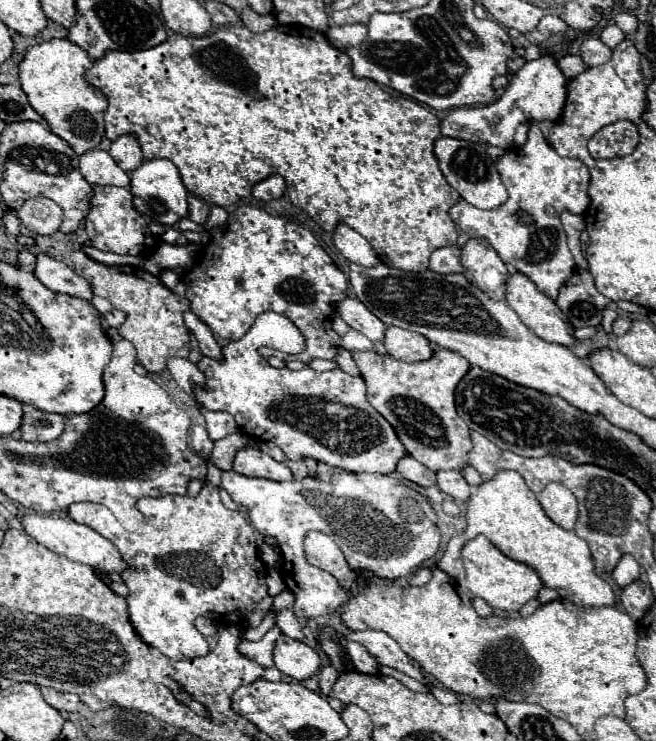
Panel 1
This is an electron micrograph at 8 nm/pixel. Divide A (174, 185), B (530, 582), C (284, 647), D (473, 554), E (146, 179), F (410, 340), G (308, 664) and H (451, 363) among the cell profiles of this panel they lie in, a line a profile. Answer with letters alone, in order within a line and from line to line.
A E
B D
C G
F
H

